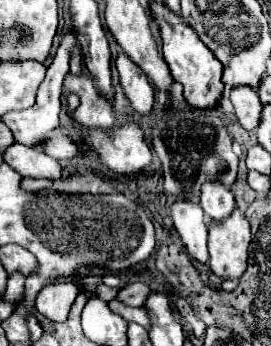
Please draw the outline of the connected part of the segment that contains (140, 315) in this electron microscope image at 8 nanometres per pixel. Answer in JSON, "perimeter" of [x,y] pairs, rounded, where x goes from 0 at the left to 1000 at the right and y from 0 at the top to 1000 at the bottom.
{"perimeter":[[[410,870],[402,876],[410,893],[424,893],[424,905],[454,905],[454,916],[483,934],[513,934],[520,945],[550,951],[557,945],[557,922],[550,922],[550,899],[535,887],[476,887],[476,882],[454,882],[446,870]]]}

